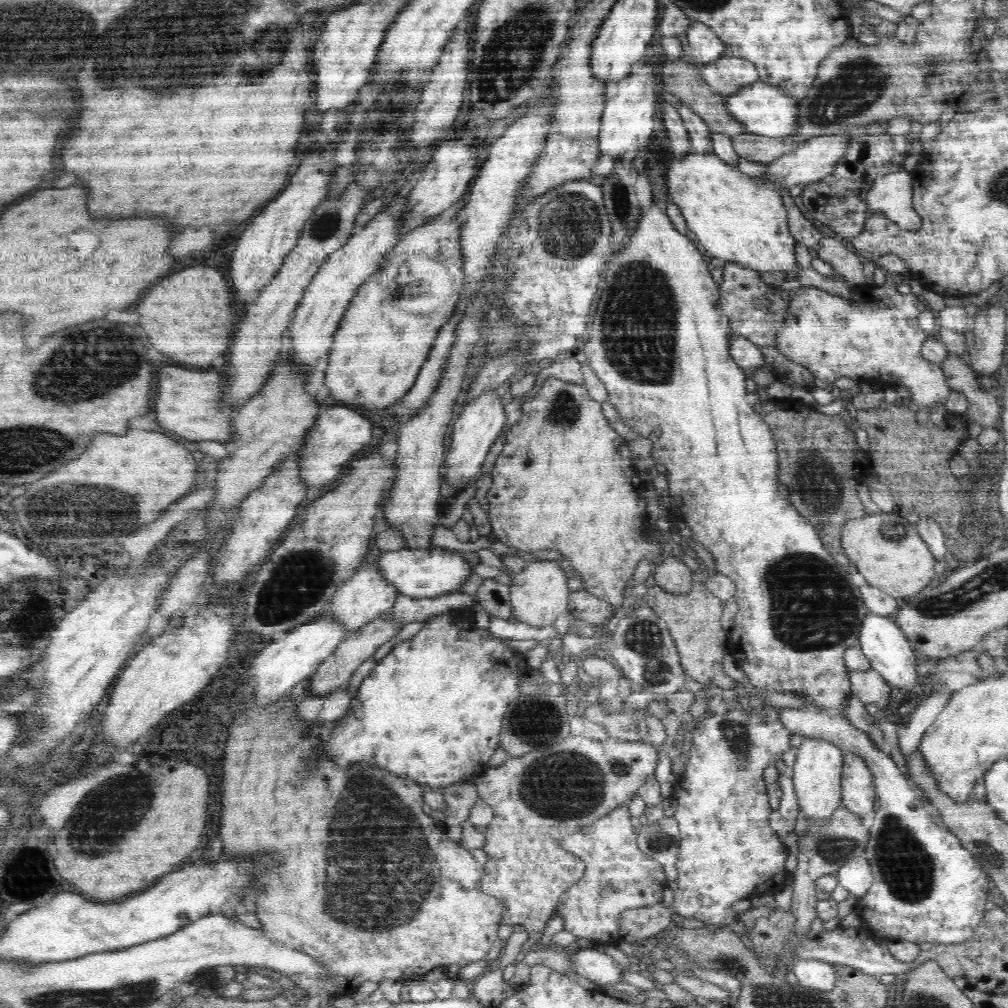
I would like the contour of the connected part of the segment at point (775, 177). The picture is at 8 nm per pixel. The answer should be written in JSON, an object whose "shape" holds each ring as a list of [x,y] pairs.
{"shape":[[[836,131],[828,135],[814,135],[801,143],[795,151],[767,164],[763,177],[751,177],[744,174],[737,166],[730,166],[715,154],[690,153],[680,160],[673,160],[666,169],[666,188],[668,196],[679,208],[687,224],[687,232],[696,237],[697,244],[708,254],[712,254],[716,263],[733,262],[756,272],[772,270],[792,270],[796,267],[794,237],[790,236],[788,213],[782,200],[792,186],[807,185],[830,174],[840,160],[847,156],[851,148],[850,132]]]}

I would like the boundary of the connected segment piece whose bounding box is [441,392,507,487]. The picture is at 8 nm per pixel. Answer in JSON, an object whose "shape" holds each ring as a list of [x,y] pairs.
{"shape":[[[484,392],[480,398],[472,400],[472,404],[468,404],[456,420],[454,434],[451,436],[452,446],[445,452],[441,474],[443,480],[446,479],[453,486],[464,487],[472,482],[472,478],[482,470],[490,446],[496,442],[496,438],[503,435],[502,426],[507,426],[504,422],[506,418],[502,410],[502,398],[496,392]]]}

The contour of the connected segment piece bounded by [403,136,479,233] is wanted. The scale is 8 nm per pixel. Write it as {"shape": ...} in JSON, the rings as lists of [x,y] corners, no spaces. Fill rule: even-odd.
{"shape":[[[464,136],[460,140],[448,140],[436,148],[434,158],[430,158],[428,166],[425,166],[422,178],[411,189],[412,210],[403,226],[405,233],[428,222],[433,215],[449,212],[460,198],[468,194],[473,178],[479,173],[474,146],[476,142],[470,136]]]}

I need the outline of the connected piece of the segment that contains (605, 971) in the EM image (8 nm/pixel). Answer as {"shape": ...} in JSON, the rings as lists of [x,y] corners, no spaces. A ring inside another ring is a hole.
{"shape":[[[595,945],[587,949],[575,947],[569,956],[576,977],[584,977],[595,984],[618,982],[624,974],[624,968],[610,955],[600,952]]]}

